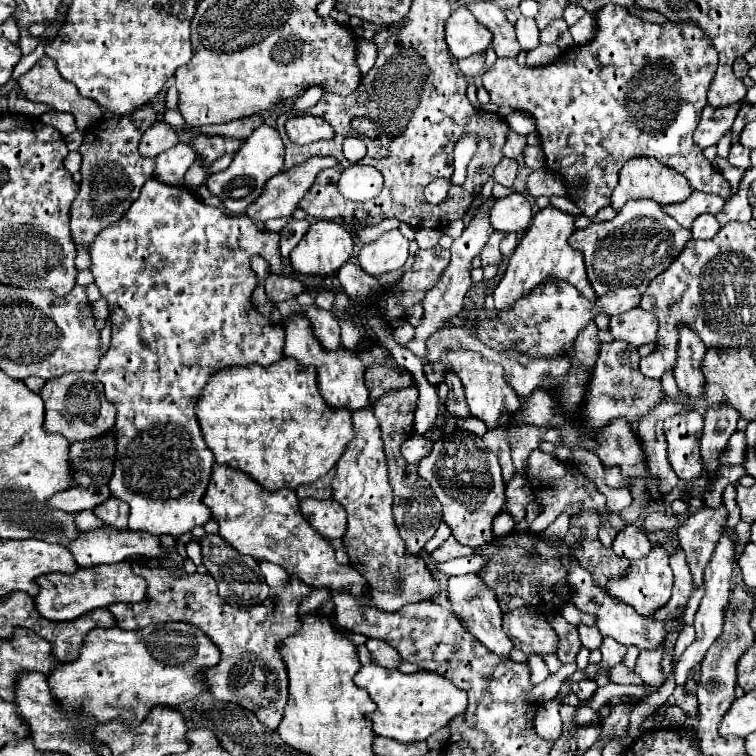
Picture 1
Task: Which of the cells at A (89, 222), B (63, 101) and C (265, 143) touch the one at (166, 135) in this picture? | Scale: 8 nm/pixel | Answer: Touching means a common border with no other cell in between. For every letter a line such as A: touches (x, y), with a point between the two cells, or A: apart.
A: touches (139, 140)
B: apart
C: apart

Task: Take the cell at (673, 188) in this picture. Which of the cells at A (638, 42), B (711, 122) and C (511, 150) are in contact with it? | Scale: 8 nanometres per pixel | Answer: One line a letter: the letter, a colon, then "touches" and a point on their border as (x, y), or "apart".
A: touches (656, 160)
B: apart
C: apart

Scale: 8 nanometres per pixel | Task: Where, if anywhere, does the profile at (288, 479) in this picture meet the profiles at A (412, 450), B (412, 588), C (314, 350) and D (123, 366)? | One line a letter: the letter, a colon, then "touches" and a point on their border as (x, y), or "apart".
A: apart
B: touches (348, 443)
C: touches (316, 384)
D: touches (206, 383)

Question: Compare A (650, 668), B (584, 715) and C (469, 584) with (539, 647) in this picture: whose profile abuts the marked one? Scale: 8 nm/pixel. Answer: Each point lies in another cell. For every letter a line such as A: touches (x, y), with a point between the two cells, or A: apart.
A: apart
B: apart
C: touches (504, 629)

